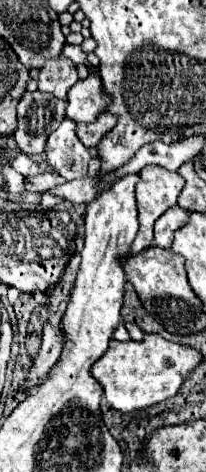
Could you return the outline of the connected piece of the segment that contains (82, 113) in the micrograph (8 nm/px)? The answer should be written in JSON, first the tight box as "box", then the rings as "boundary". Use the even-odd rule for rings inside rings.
{"box":[66,73,110,123],"boundary":[[[92,73],[70,87],[66,117],[76,123],[94,123],[96,117],[104,113],[110,103],[110,97],[104,95],[100,75]]]}

